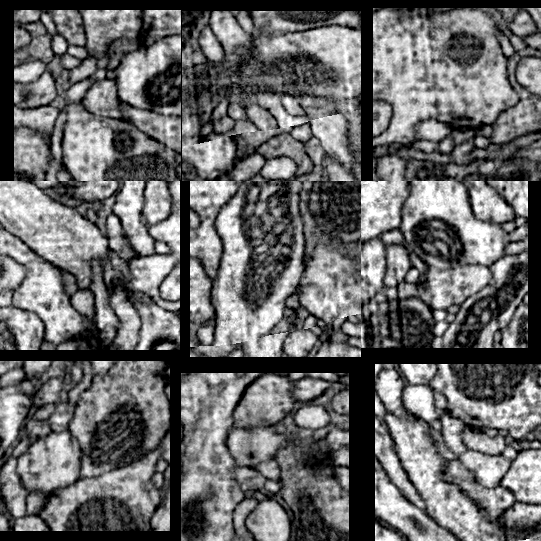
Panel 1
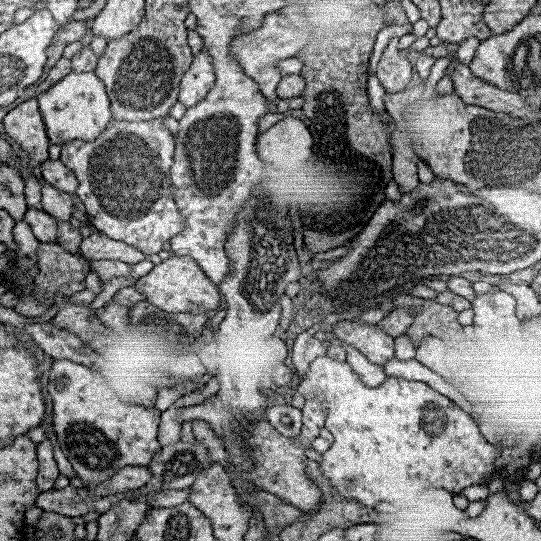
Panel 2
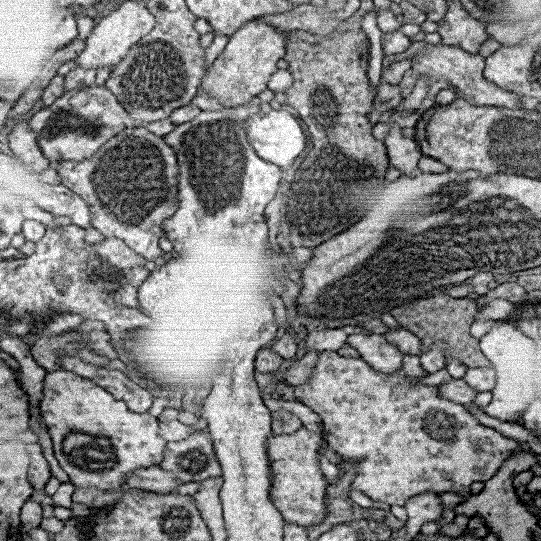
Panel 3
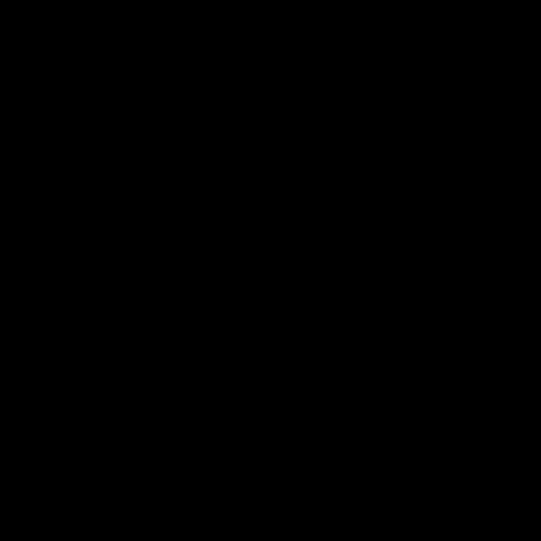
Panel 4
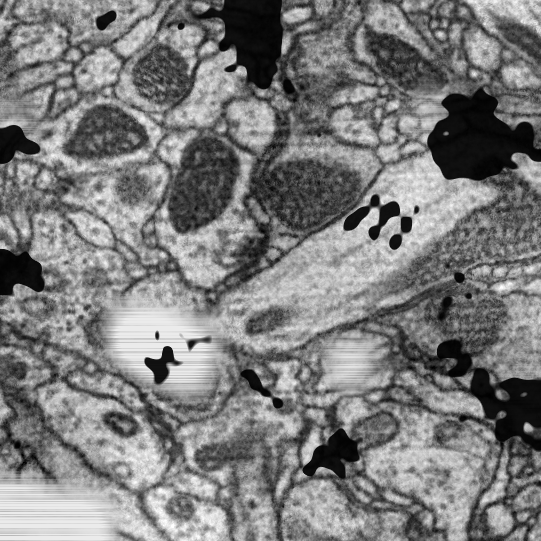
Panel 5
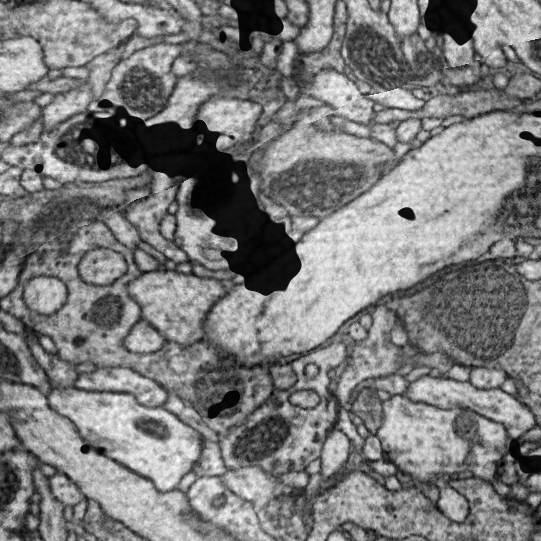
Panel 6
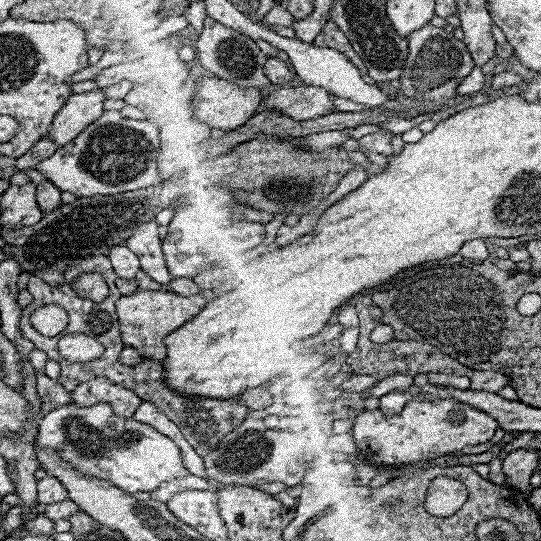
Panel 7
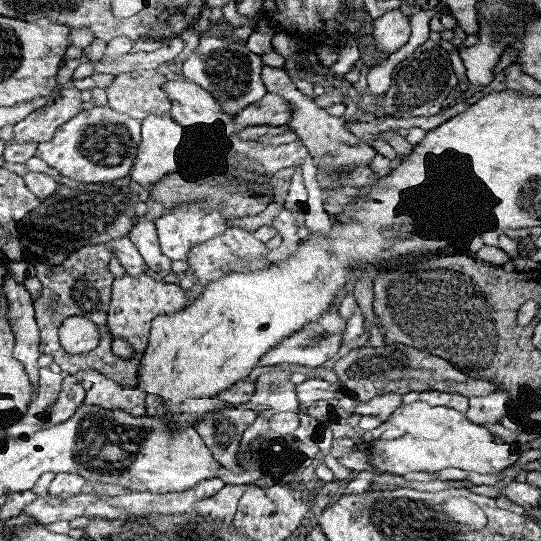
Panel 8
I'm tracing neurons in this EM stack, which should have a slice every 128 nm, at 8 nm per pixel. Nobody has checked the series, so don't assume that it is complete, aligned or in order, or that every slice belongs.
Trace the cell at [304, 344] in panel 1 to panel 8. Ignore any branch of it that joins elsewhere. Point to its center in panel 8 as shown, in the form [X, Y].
[243, 392]

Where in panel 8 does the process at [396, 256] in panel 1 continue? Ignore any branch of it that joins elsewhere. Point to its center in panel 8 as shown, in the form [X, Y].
[65, 485]

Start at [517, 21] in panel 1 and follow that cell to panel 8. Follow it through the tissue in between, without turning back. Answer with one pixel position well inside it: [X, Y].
[482, 410]

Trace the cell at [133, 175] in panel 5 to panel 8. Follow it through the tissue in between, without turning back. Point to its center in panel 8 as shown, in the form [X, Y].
[144, 235]

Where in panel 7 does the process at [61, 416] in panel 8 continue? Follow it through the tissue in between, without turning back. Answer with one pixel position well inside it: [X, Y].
[52, 394]

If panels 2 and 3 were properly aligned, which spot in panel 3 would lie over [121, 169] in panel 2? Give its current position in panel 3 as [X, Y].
[125, 170]

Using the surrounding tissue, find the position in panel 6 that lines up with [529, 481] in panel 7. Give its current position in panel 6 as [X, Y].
[536, 484]

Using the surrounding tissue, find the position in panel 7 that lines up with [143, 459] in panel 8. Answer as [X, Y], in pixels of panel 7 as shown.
[126, 461]

